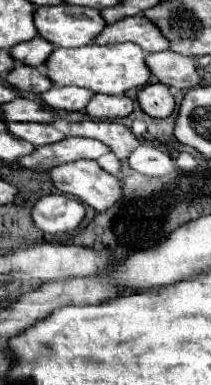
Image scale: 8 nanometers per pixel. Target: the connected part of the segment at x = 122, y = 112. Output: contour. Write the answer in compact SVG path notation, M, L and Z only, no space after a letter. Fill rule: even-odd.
M95 95L85 113L97 119L119 119L127 117L133 111L133 99L127 95Z

